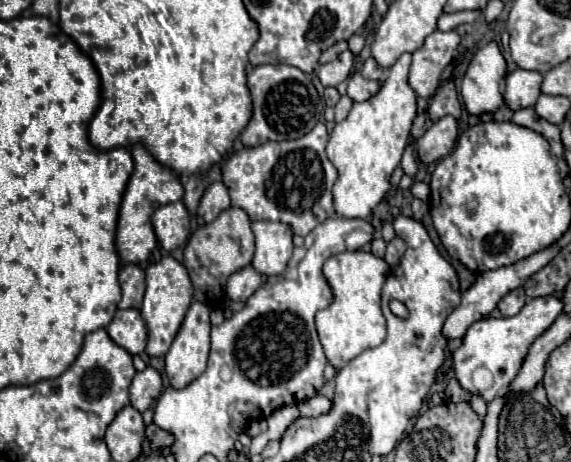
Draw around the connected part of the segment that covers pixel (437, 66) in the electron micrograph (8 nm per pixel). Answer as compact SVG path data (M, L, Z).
M434 31L424 41L424 45L418 51L414 51L408 83L418 97L428 99L436 91L442 71L458 55L458 43L460 35L456 31Z

